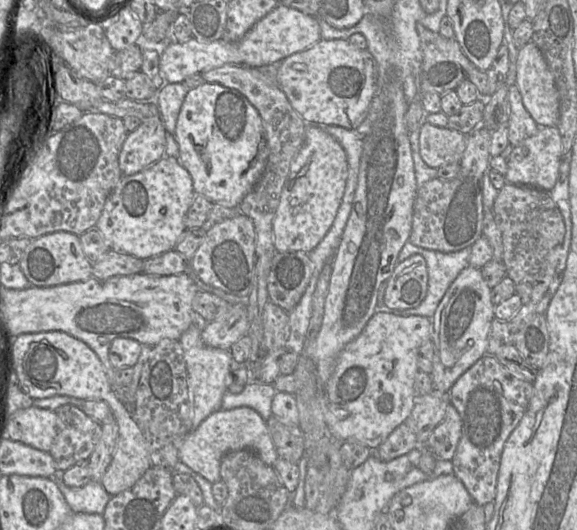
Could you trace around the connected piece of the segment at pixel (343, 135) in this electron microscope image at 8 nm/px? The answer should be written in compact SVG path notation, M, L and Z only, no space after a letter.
M336 125L320 126L339 142L346 153L348 162L346 196L348 200L348 207L351 207L357 186L359 164L363 151L364 136L360 131L361 125L355 129L347 129Z

